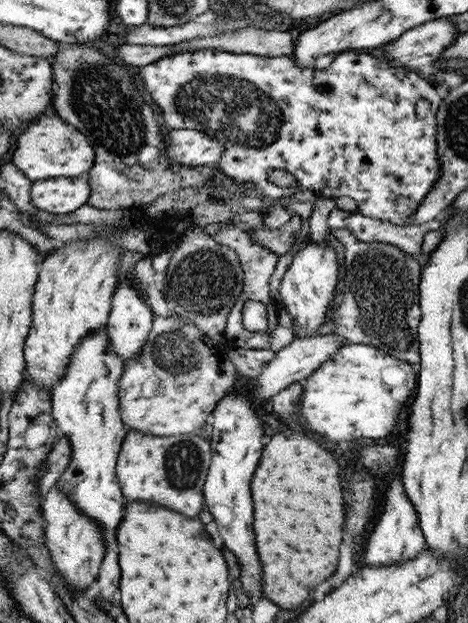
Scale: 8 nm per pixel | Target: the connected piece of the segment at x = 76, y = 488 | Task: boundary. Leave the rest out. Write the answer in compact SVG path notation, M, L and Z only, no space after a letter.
M100 329L98 333L92 333L78 347L73 356L73 364L70 365L68 375L64 376L58 387L54 389L53 414L57 418L58 425L64 435L73 442L73 461L70 467L63 473L58 481L62 485L62 491L78 503L83 513L94 518L105 534L106 546L112 541L118 540L118 529L124 521L126 510L125 505L128 499L121 489L120 478L118 477L118 453L121 445L128 435L128 429L121 417L121 379L125 373L125 361L118 357L118 351L114 349L113 342L107 329Z

